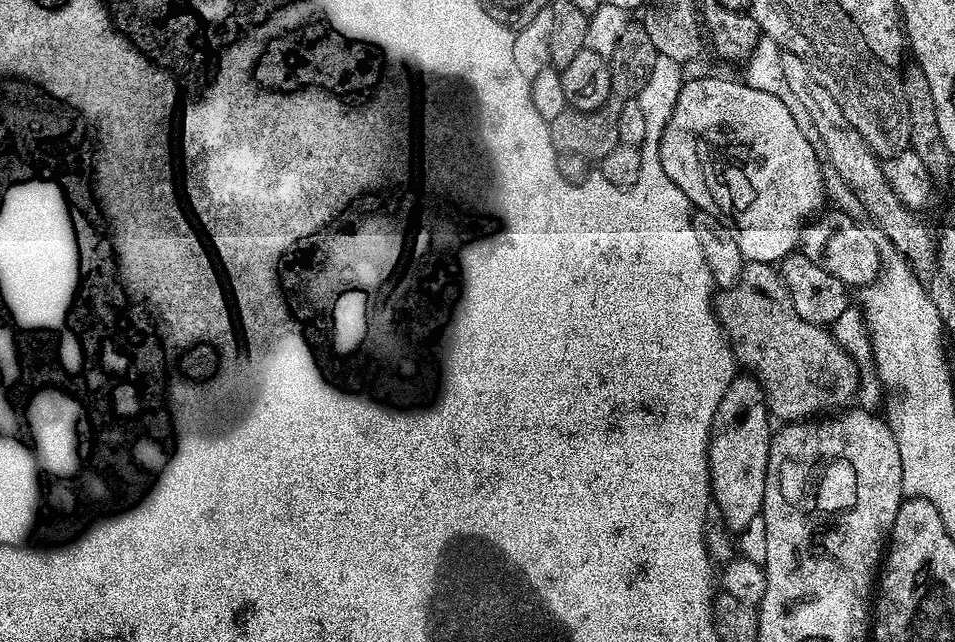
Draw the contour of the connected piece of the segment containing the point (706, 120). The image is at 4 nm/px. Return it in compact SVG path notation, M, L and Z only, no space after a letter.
M700 76L697 80L688 78L684 81L682 90L678 94L678 102L674 104L674 110L666 122L660 139L660 157L662 168L666 170L666 174L670 174L670 182L678 186L680 195L685 196L692 203L693 209L699 210L705 216L714 217L724 227L730 238L738 242L738 250L742 250L745 261L776 266L791 252L797 251L802 226L809 223L825 207L823 206L824 172L820 169L819 158L816 157L817 145L815 143L812 145L808 139L810 139L809 133L798 130L798 122L794 122L794 114L790 114L790 109L786 106L786 102L782 102L782 98L774 94L766 94L766 90L754 90L751 82L744 81L743 84L740 80L727 80L724 76Z

